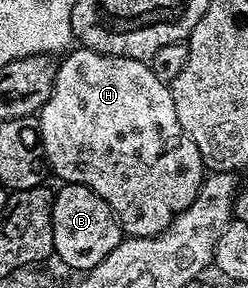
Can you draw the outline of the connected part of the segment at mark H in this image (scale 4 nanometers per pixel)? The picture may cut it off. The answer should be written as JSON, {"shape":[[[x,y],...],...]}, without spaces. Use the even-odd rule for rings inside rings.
{"shape":[[[86,49],[78,50],[72,50],[70,53],[62,56],[62,59],[64,58],[63,63],[61,59],[61,62],[55,68],[52,95],[37,112],[37,120],[39,119],[37,130],[39,143],[41,148],[43,147],[43,155],[47,158],[47,163],[51,166],[52,173],[59,178],[59,181],[85,185],[89,189],[93,189],[93,193],[97,193],[97,197],[105,200],[109,205],[109,209],[114,213],[115,218],[118,219],[119,226],[123,228],[128,236],[149,237],[150,235],[160,235],[166,227],[171,226],[172,221],[182,211],[189,209],[189,205],[193,205],[193,201],[197,197],[197,193],[201,189],[205,178],[205,168],[201,153],[197,149],[197,145],[193,145],[193,141],[187,136],[185,129],[181,129],[181,121],[177,121],[177,109],[171,96],[170,86],[157,81],[157,73],[153,73],[151,66],[144,60],[130,59],[120,55],[102,55],[96,51],[88,51]]]}

